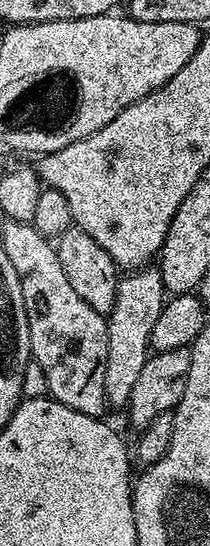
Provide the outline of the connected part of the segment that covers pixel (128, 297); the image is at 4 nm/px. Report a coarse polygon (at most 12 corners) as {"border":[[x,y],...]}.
{"border":[[159,267],[132,270],[107,313],[109,409],[127,409],[166,303]]}

